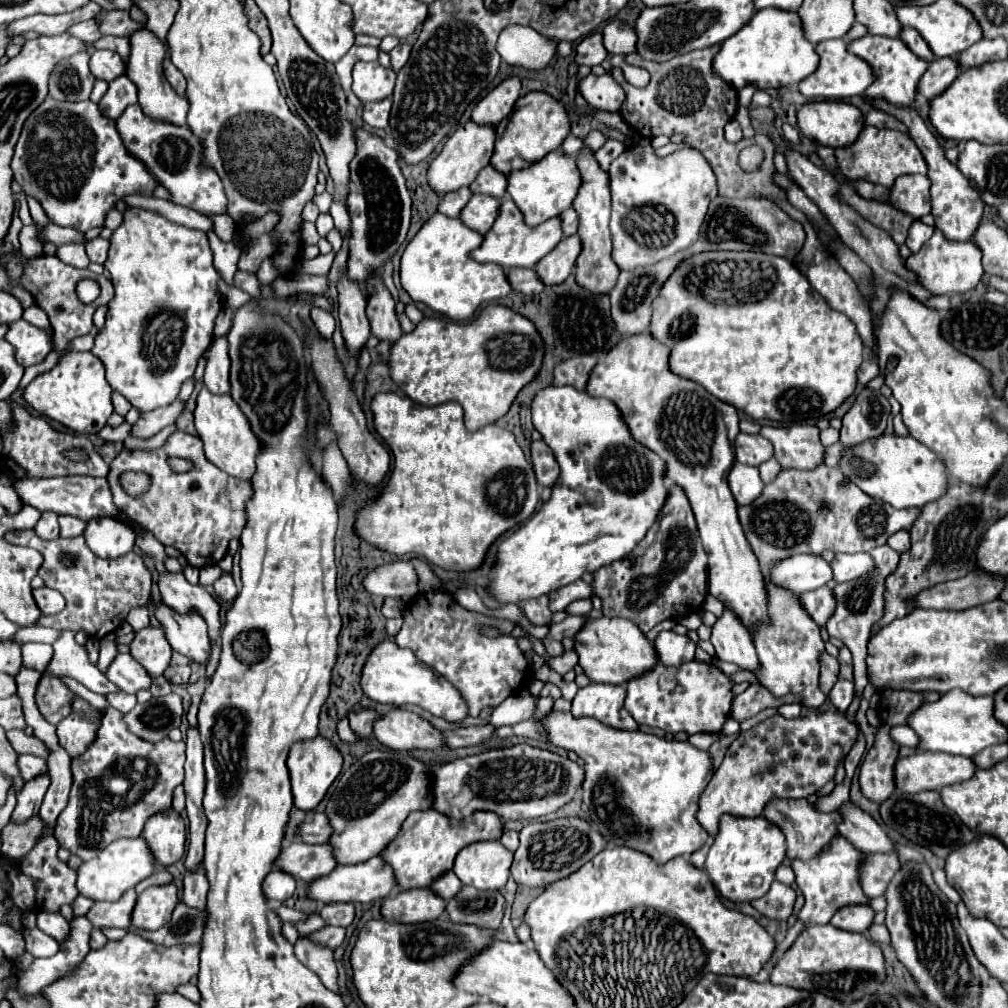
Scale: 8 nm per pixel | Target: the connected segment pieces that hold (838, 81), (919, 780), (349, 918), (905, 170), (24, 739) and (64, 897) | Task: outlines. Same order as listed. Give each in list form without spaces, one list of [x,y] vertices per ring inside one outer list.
[[[843,40],[819,42],[815,46],[815,50],[821,56],[821,62],[819,62],[819,68],[813,72],[813,76],[805,78],[799,84],[799,92],[803,96],[807,96],[807,98],[849,98],[855,94],[863,94],[867,90],[867,86],[873,82],[873,78],[875,78],[873,68],[859,56],[851,54]]]
[[[919,750],[917,754],[897,760],[895,782],[899,790],[915,794],[921,790],[939,790],[949,784],[965,782],[973,778],[975,770],[977,766],[971,758]]]
[[[333,902],[333,904],[323,904],[319,908],[321,918],[331,924],[331,926],[349,926],[355,918],[355,910],[351,902]]]
[[[865,126],[859,138],[845,148],[835,150],[837,164],[847,178],[861,178],[873,184],[881,184],[891,188],[899,176],[905,174],[927,174],[927,162],[917,148],[917,144],[905,132],[897,130],[879,130],[875,126]]]
[[[23,730],[7,732],[7,740],[11,742],[11,746],[17,754],[33,754],[39,758],[45,758],[45,754],[47,754],[47,748],[39,742],[39,738],[27,736]]]
[[[49,830],[49,834],[45,834],[45,838],[41,838],[41,842],[37,842],[37,846],[19,864],[19,870],[25,870],[25,874],[33,874],[33,878],[37,878],[37,904],[41,910],[59,910],[63,904],[73,904],[79,894],[75,886],[77,874],[57,858],[57,850],[59,842],[55,840],[53,830]]]

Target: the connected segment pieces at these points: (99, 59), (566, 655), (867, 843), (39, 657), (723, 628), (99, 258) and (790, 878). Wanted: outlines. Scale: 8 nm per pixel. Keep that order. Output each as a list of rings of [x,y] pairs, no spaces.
[[[95,50],[91,54],[89,66],[91,66],[95,78],[105,80],[105,82],[119,78],[127,70],[127,64],[123,62],[123,58],[117,52],[111,52],[111,50]]]
[[[569,650],[569,652],[563,652],[561,656],[555,656],[555,658],[549,658],[547,660],[547,666],[551,670],[555,670],[557,674],[565,674],[569,670],[573,670],[573,666],[577,664],[577,656],[575,656],[575,650]]]
[[[851,800],[837,808],[841,814],[841,824],[837,824],[837,832],[847,838],[857,850],[861,852],[875,852],[875,850],[895,850],[891,838],[883,832],[883,828],[859,806]]]
[[[25,644],[23,646],[23,664],[35,670],[43,670],[49,664],[49,658],[53,656],[53,648],[49,644]]]
[[[725,610],[725,614],[715,622],[711,644],[715,646],[715,654],[719,660],[731,662],[747,672],[759,670],[753,638],[731,610]]]
[[[93,238],[85,244],[85,250],[87,250],[87,256],[91,262],[97,262],[97,264],[105,264],[105,258],[107,258],[107,250],[109,250],[109,242],[103,240],[103,238]]]
[[[781,864],[781,866],[777,868],[777,872],[775,872],[775,880],[779,880],[779,882],[791,886],[795,882],[795,874],[793,870],[791,870],[791,866]]]

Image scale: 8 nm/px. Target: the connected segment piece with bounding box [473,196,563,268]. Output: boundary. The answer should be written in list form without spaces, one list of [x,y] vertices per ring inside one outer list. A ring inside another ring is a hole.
[[[509,196],[503,198],[499,216],[491,230],[483,236],[483,244],[473,252],[473,258],[477,262],[495,262],[501,264],[503,268],[533,268],[545,254],[549,254],[559,242],[563,240],[563,230],[561,230],[561,216],[551,218],[549,222],[543,222],[541,226],[525,226],[525,220],[521,218],[521,210],[511,202]]]

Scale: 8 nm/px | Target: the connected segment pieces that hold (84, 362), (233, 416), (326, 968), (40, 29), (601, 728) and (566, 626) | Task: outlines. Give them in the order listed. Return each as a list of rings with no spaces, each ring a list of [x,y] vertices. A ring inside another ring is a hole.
[[[71,350],[65,352],[49,372],[35,376],[31,384],[25,388],[23,398],[33,410],[67,426],[69,430],[77,434],[95,434],[107,424],[113,412],[111,392],[113,388],[105,380],[103,362],[91,352]]]
[[[201,388],[197,396],[197,408],[193,414],[195,414],[195,430],[205,444],[205,456],[209,458],[209,462],[219,466],[227,474],[249,480],[255,470],[255,456],[259,452],[259,442],[251,426],[247,424],[249,420],[245,418],[245,414],[241,414],[239,406],[229,398],[229,394],[211,394],[207,388]]]
[[[299,936],[299,940],[295,942],[295,956],[307,968],[311,968],[329,990],[337,992],[337,966],[329,946],[315,944],[307,936]]]
[[[89,2],[83,8],[79,8],[75,12],[67,12],[67,14],[55,14],[55,16],[33,14],[33,16],[11,22],[7,26],[7,32],[9,32],[9,38],[15,38],[15,36],[19,36],[23,32],[31,32],[31,30],[37,34],[43,34],[43,36],[55,36],[55,34],[63,34],[69,26],[73,26],[77,22],[95,18],[97,10],[101,10],[101,6],[97,6],[95,2]]]
[[[559,710],[545,714],[541,726],[547,732],[549,744],[573,750],[585,762],[587,774],[583,782],[583,804],[587,816],[613,846],[627,846],[645,852],[655,862],[665,864],[675,856],[691,856],[709,840],[709,834],[705,834],[705,830],[701,830],[699,822],[695,820],[699,796],[713,776],[711,756],[707,750],[697,750],[689,742],[667,742],[665,738],[647,732],[617,730],[595,718],[575,718],[571,712]]]
[[[567,616],[565,620],[561,622],[555,622],[549,626],[549,634],[547,638],[553,638],[553,640],[563,640],[563,638],[571,638],[577,630],[581,630],[583,622],[587,618],[581,618],[581,616]]]

